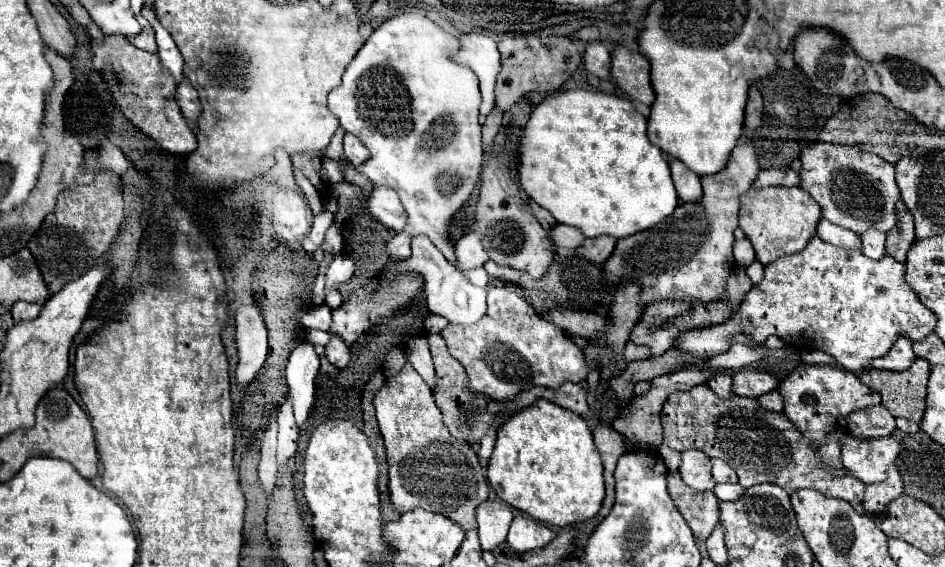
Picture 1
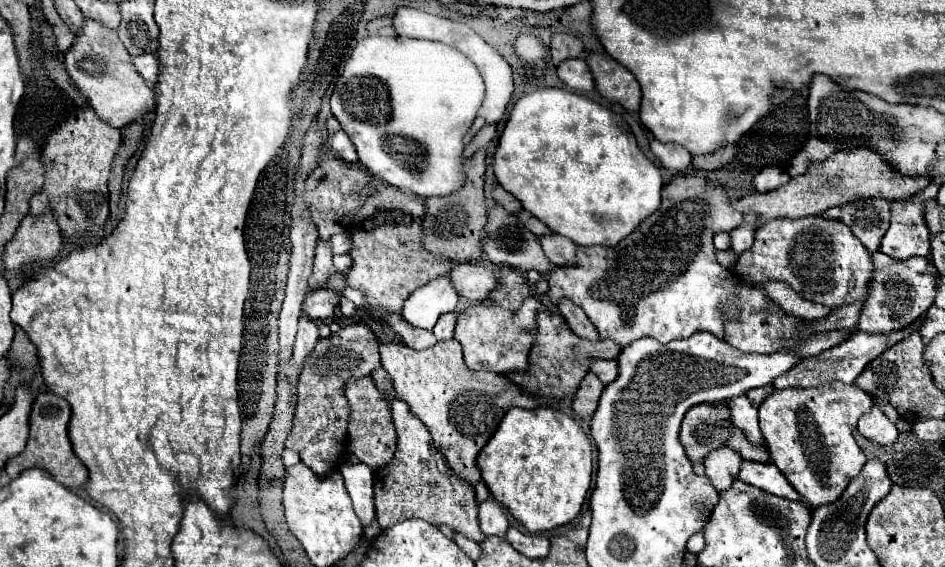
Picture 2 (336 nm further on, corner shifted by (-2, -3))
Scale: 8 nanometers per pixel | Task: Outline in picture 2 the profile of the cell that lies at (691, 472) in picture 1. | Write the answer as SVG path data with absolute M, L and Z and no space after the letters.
M720 447L716 451L712 451L706 461L704 461L704 467L706 467L706 477L714 483L714 487L718 491L724 491L732 485L732 481L736 479L736 473L740 471L740 463L744 459L734 451L734 449L728 449L728 447Z

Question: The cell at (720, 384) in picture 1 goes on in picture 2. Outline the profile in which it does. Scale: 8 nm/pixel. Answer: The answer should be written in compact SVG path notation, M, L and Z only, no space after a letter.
M746 395L730 399L730 413L734 427L738 427L748 437L750 443L764 445L764 437L758 427L758 409L748 401Z

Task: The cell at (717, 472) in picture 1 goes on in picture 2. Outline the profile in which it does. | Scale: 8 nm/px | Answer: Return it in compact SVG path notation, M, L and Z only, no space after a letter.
M744 461L742 469L738 473L738 479L746 481L762 491L774 493L778 497L786 497L790 501L802 501L800 493L796 493L796 489L792 489L792 485L788 485L788 479L772 463L764 465L764 463Z

